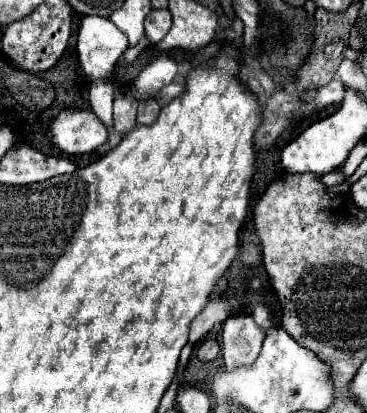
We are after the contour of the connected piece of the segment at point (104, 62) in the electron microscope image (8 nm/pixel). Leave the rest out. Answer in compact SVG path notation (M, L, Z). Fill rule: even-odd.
M81 16L77 54L83 72L91 80L109 78L115 62L127 48L127 36L109 18Z

